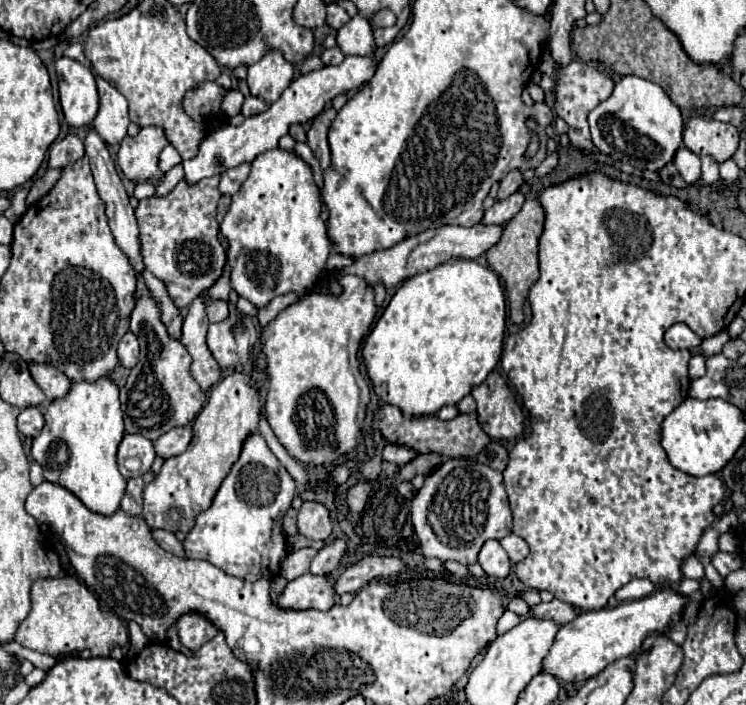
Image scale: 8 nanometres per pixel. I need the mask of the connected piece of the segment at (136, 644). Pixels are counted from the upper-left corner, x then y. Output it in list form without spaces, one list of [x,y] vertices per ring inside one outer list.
[[[128,622],[128,630],[130,630],[128,656],[134,656],[134,654],[138,654],[144,648],[144,644],[148,642],[148,638],[142,634],[142,630],[140,630],[140,626],[136,622]]]

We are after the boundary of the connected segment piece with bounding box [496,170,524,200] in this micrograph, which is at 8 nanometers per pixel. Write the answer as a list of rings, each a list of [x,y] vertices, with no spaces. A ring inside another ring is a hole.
[[[512,170],[502,182],[500,182],[500,192],[498,192],[498,198],[496,200],[504,200],[508,198],[510,194],[518,192],[518,188],[522,186],[524,178],[522,178],[522,172],[520,170]]]

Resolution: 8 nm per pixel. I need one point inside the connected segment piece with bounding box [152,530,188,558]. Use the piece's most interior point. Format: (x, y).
(167, 540)

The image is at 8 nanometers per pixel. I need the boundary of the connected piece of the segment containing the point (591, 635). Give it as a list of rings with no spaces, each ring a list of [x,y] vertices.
[[[664,588],[646,598],[622,602],[616,608],[582,612],[576,620],[560,626],[548,656],[542,662],[542,672],[560,682],[582,682],[600,674],[608,664],[642,650],[642,640],[650,632],[664,632],[668,624],[680,618],[686,598],[672,588]]]

